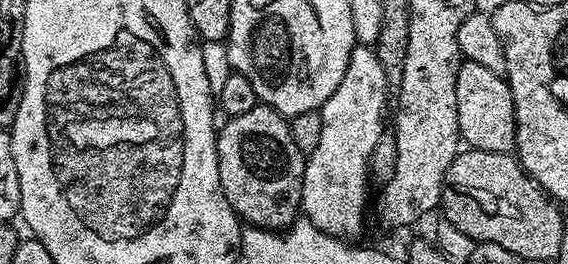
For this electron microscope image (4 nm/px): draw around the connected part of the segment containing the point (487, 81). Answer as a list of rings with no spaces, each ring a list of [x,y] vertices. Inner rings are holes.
[[[464,60],[457,71],[457,123],[464,146],[494,153],[511,153],[515,148],[515,108],[506,76]]]

